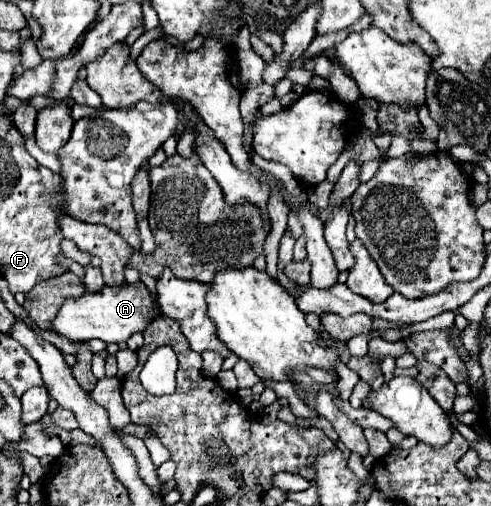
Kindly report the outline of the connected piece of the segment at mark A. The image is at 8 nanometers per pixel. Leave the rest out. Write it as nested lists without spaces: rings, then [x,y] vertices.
[[[143,283],[137,287],[103,287],[99,293],[85,293],[77,299],[65,299],[59,307],[55,319],[51,321],[53,331],[65,335],[67,339],[85,343],[91,339],[101,339],[105,343],[121,343],[135,331],[143,331],[151,321],[151,295]]]

